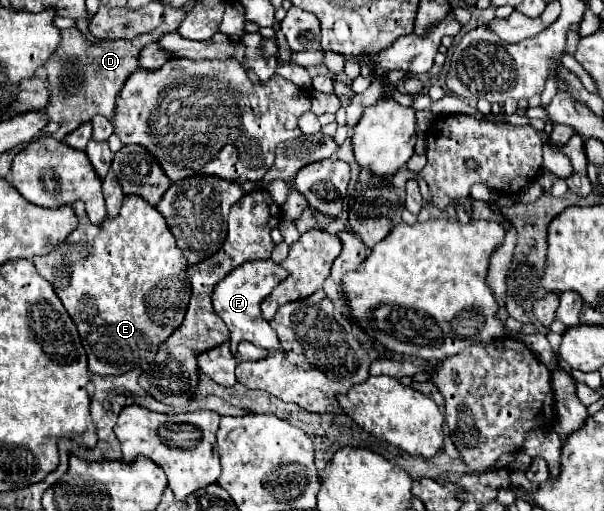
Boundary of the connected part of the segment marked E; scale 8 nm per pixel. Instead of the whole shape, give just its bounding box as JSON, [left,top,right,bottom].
[33,197,191,375]

